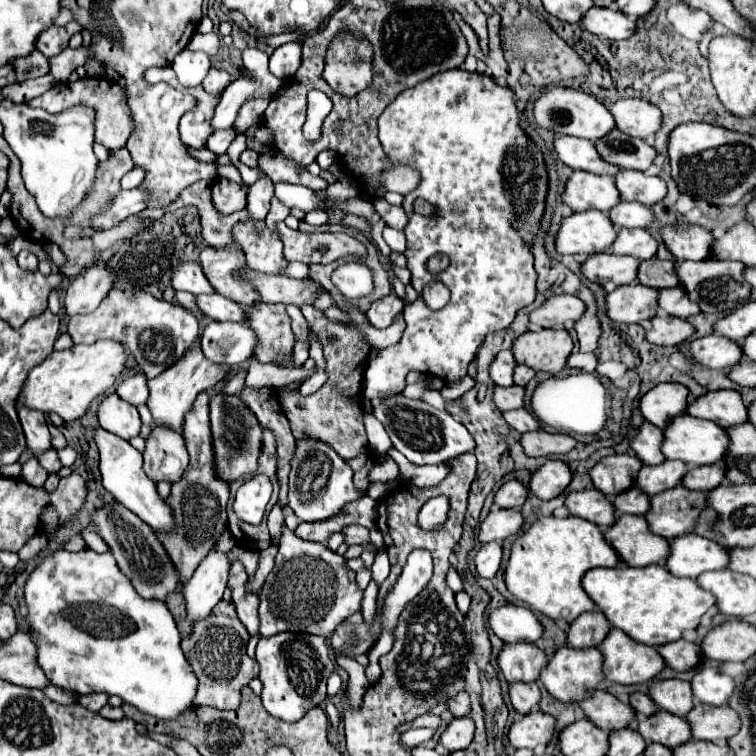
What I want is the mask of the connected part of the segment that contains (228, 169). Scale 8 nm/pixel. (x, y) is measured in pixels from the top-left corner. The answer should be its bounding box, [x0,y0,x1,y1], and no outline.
[217,165,245,185]

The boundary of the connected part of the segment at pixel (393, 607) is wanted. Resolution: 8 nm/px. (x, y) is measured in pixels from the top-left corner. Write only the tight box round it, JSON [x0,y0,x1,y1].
[365,549,433,683]

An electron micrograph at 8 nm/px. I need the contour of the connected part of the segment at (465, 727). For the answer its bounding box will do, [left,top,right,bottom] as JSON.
[439,717,475,753]

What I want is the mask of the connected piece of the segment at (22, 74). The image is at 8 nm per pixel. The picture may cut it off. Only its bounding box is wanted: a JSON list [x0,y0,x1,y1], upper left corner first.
[11,49,49,83]

